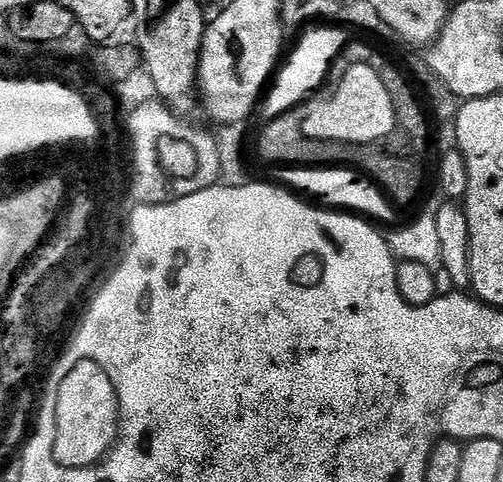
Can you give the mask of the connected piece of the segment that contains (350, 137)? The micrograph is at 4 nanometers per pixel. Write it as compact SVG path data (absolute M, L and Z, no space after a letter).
M348 64L335 94L320 109L303 117L303 134L309 139L318 141L334 141L336 145L358 145L371 147L383 143L396 132L393 99L389 99L389 91L385 91L385 83L368 65Z

